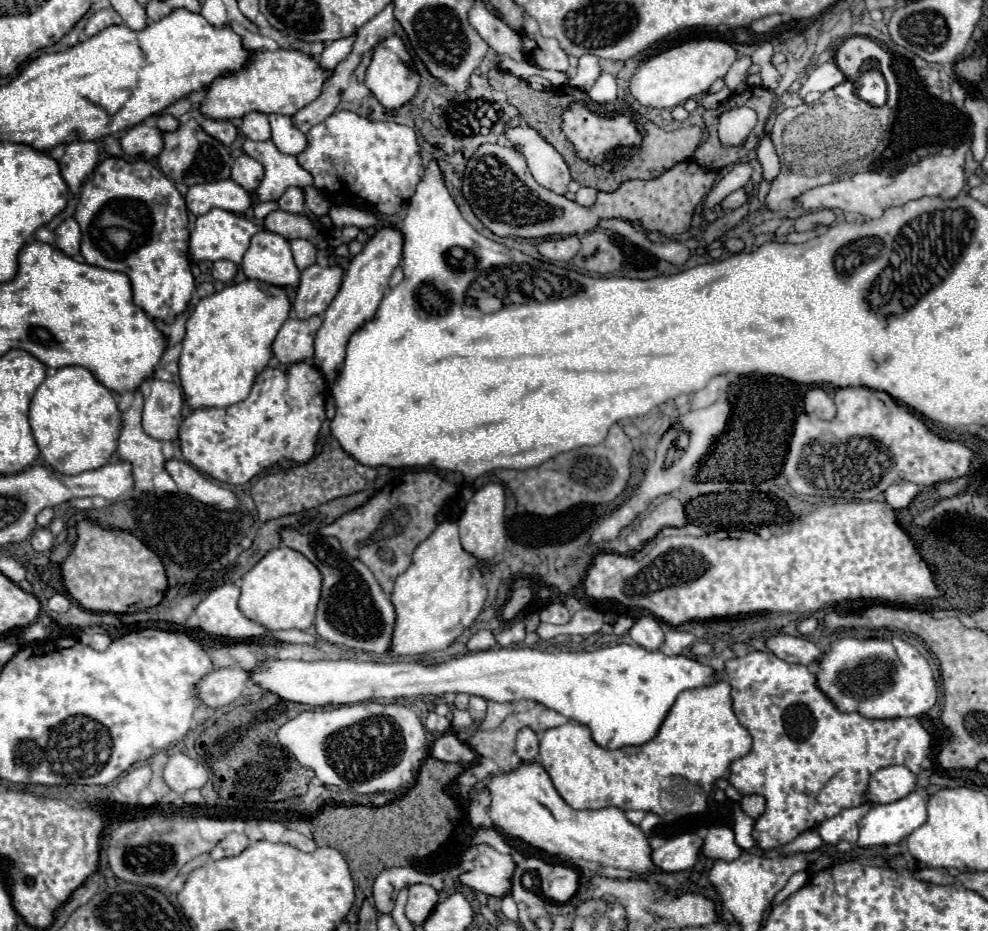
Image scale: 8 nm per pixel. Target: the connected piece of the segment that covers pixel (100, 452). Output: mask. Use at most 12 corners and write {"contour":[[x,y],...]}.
{"contour":[[84,367],[48,375],[30,427],[76,475],[116,451],[120,413]]}

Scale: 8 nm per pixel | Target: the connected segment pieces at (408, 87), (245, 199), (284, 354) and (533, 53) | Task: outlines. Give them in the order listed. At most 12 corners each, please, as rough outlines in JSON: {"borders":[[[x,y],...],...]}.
{"borders":[[[398,35],[380,41],[366,85],[386,109],[420,87]],[[232,179],[194,185],[186,207],[204,215],[214,207],[250,209],[250,193]],[[288,319],[274,339],[282,365],[314,357],[322,319]],[[526,15],[526,57],[542,69],[568,69],[568,55]]]}

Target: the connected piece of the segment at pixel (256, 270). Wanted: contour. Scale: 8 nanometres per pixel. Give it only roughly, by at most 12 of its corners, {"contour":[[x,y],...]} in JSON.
{"contour":[[260,229],[244,255],[248,279],[298,285],[288,239]]}

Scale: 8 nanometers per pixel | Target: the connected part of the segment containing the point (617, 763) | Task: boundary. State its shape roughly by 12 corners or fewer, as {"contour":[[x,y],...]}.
{"contour":[[728,681],[640,747],[568,721],[540,765],[572,809],[700,815],[750,751]]}

